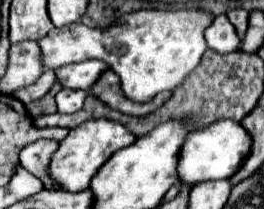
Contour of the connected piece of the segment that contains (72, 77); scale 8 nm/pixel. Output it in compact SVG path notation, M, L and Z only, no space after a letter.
M82 61L82 63L58 67L54 73L62 87L88 91L88 87L100 77L100 73L104 69L106 69L106 63L102 63L102 61Z

